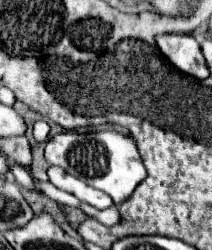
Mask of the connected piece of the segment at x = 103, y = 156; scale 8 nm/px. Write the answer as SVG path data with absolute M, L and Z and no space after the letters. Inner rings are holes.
M96 131L96 133L60 133L46 143L46 161L66 169L70 175L88 183L94 189L108 193L114 203L122 203L132 195L136 185L146 177L146 167L140 159L136 141L132 135L118 131Z

